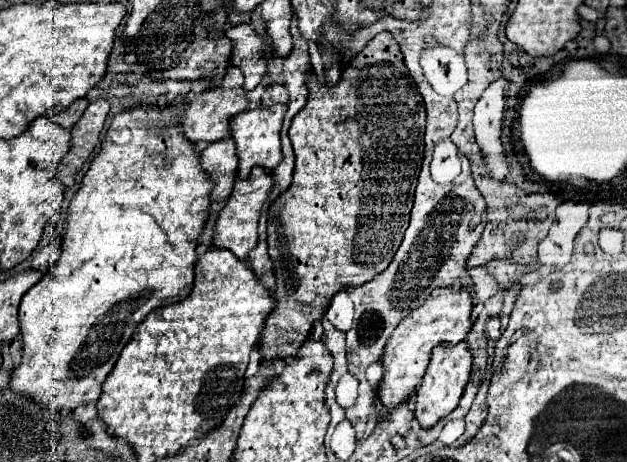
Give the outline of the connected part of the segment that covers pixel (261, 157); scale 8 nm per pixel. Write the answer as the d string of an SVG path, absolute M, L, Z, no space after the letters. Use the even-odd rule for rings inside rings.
M274 105L274 107L262 107L262 109L248 109L230 119L230 131L236 143L236 155L240 159L240 165L238 165L240 179L248 177L248 171L254 165L260 165L266 171L272 171L282 161L280 129L282 129L284 113L286 113L286 105Z

